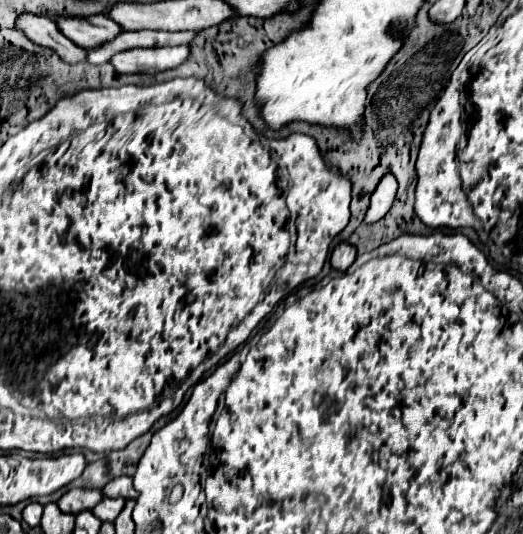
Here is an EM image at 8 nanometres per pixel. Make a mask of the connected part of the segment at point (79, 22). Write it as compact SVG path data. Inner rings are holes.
M55 16L51 20L79 48L99 46L121 32L121 26L105 16Z

